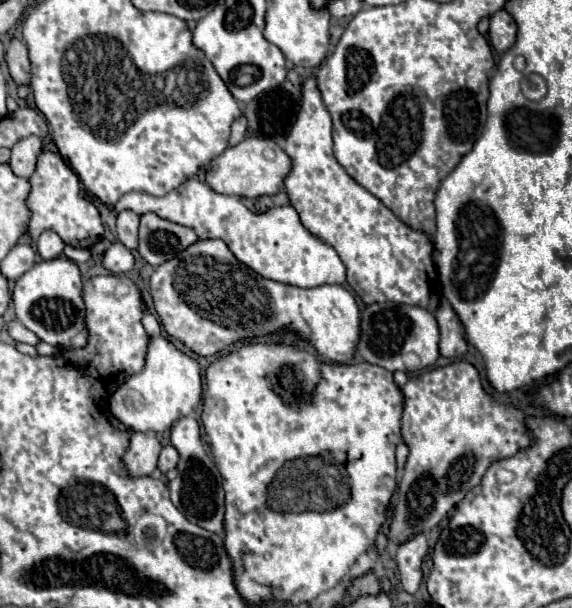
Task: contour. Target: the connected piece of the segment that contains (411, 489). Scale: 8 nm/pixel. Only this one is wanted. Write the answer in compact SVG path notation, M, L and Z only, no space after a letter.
M454 362L410 378L402 394L402 436L410 454L392 504L388 538L394 544L404 544L416 534L428 534L480 484L492 462L530 444L522 410L490 398L482 388L478 370L468 362Z

